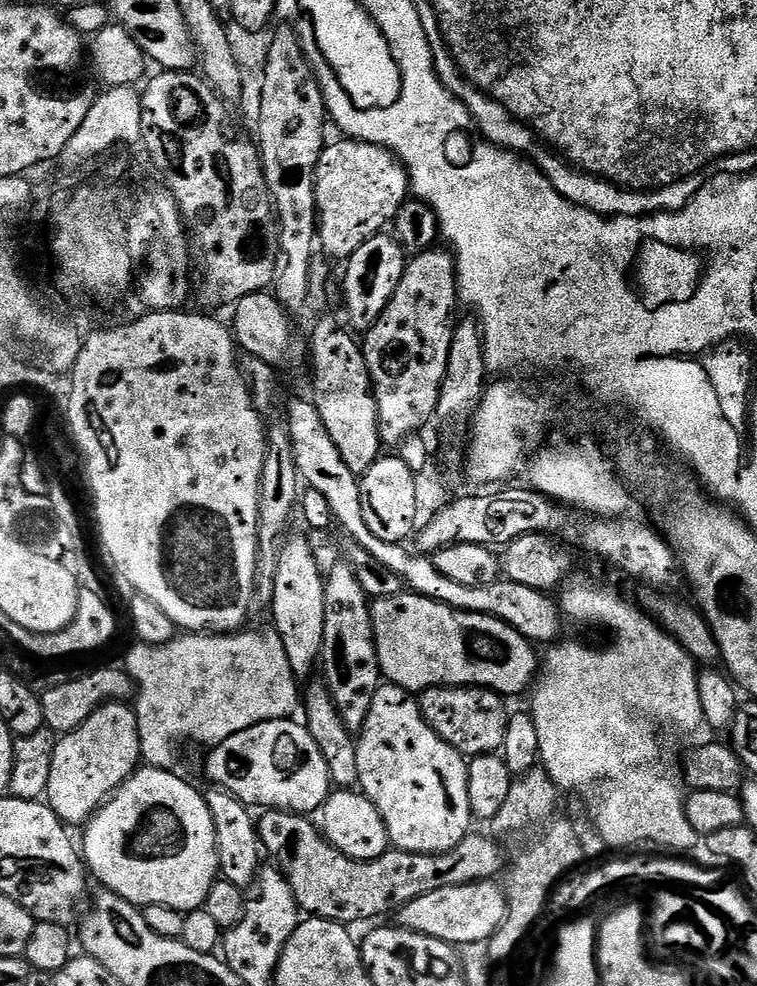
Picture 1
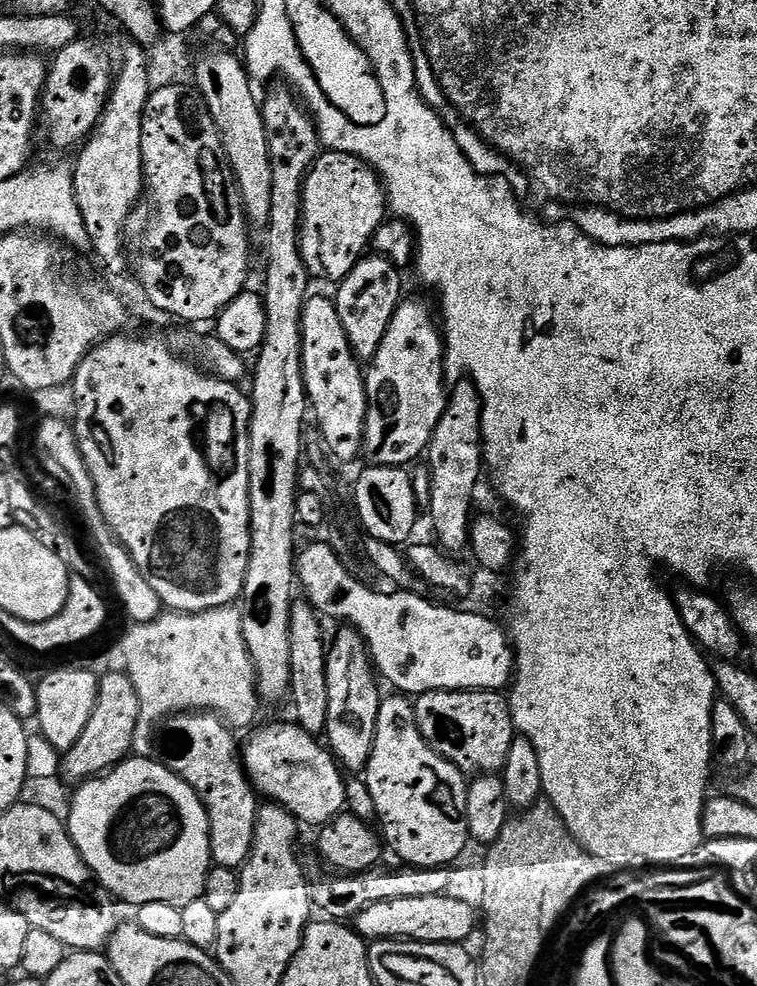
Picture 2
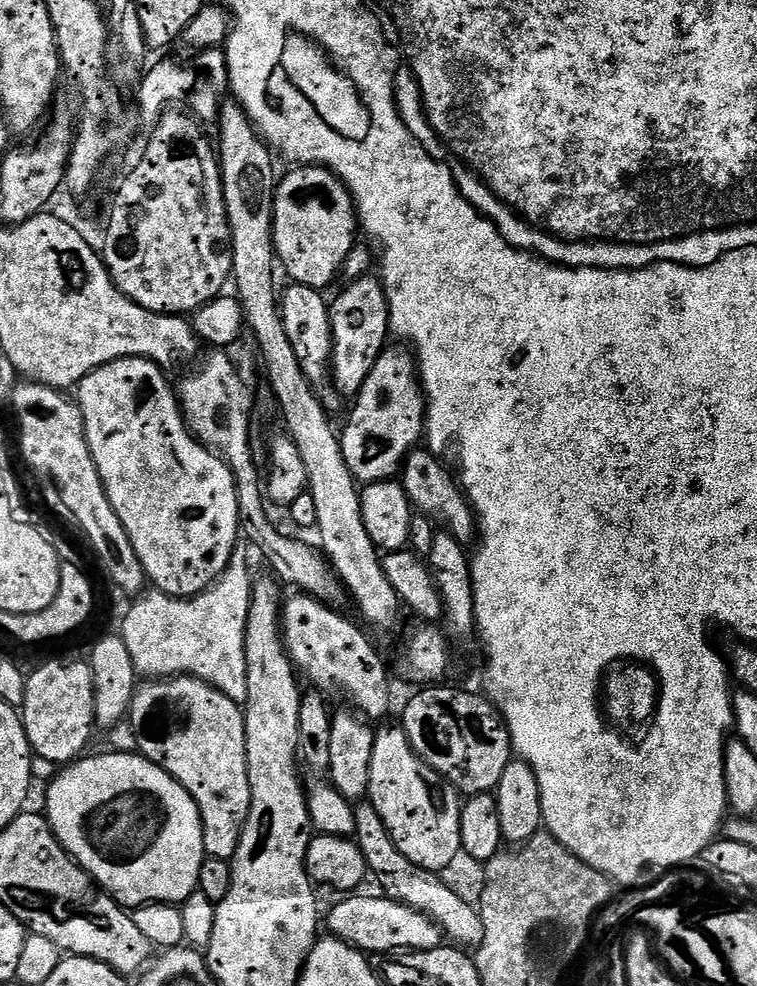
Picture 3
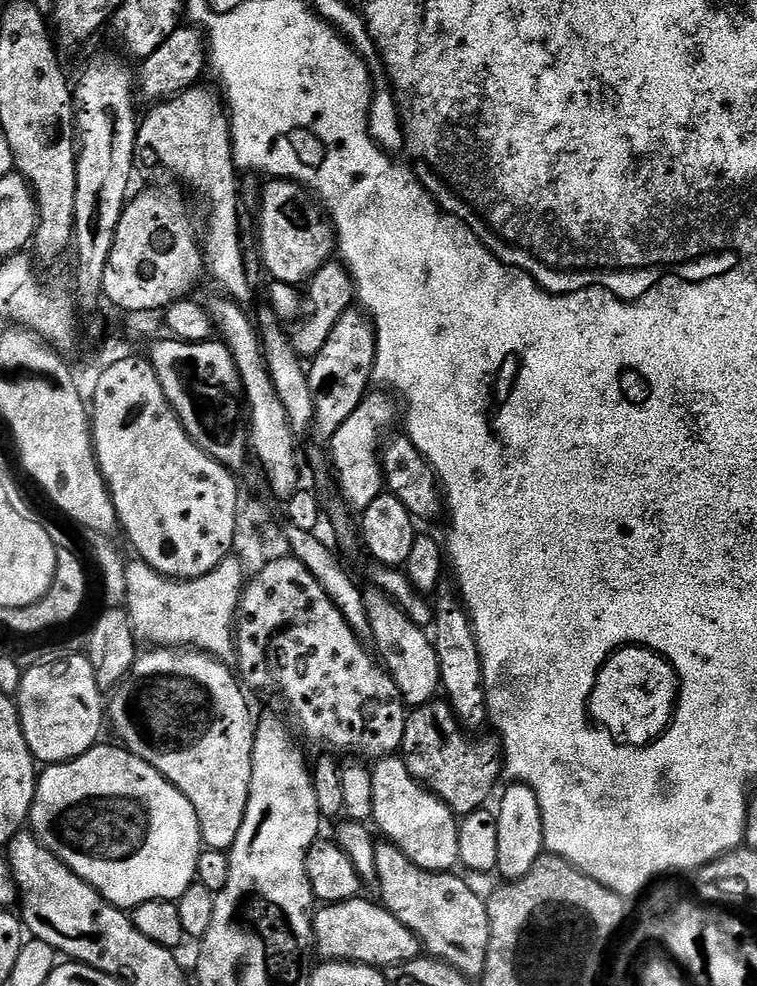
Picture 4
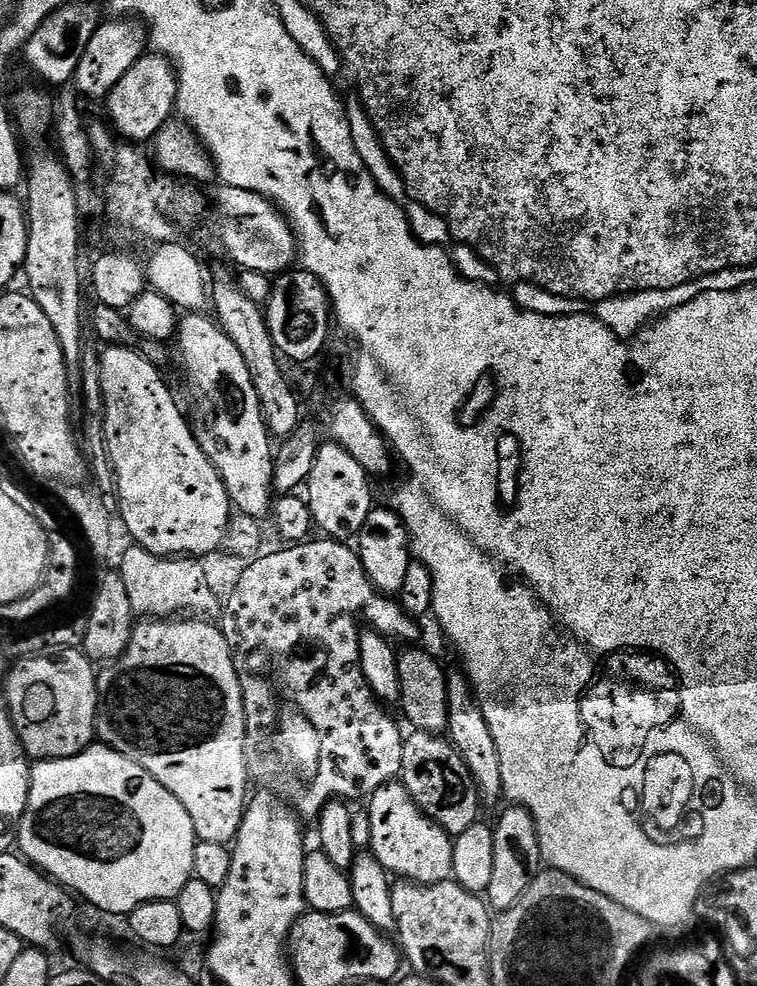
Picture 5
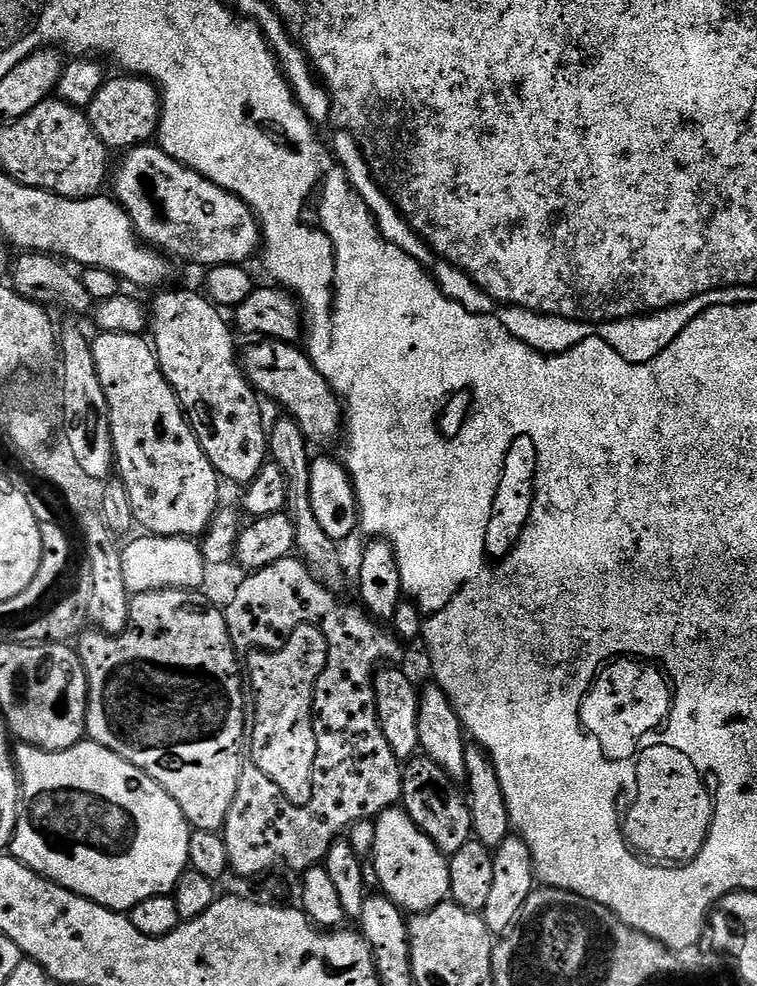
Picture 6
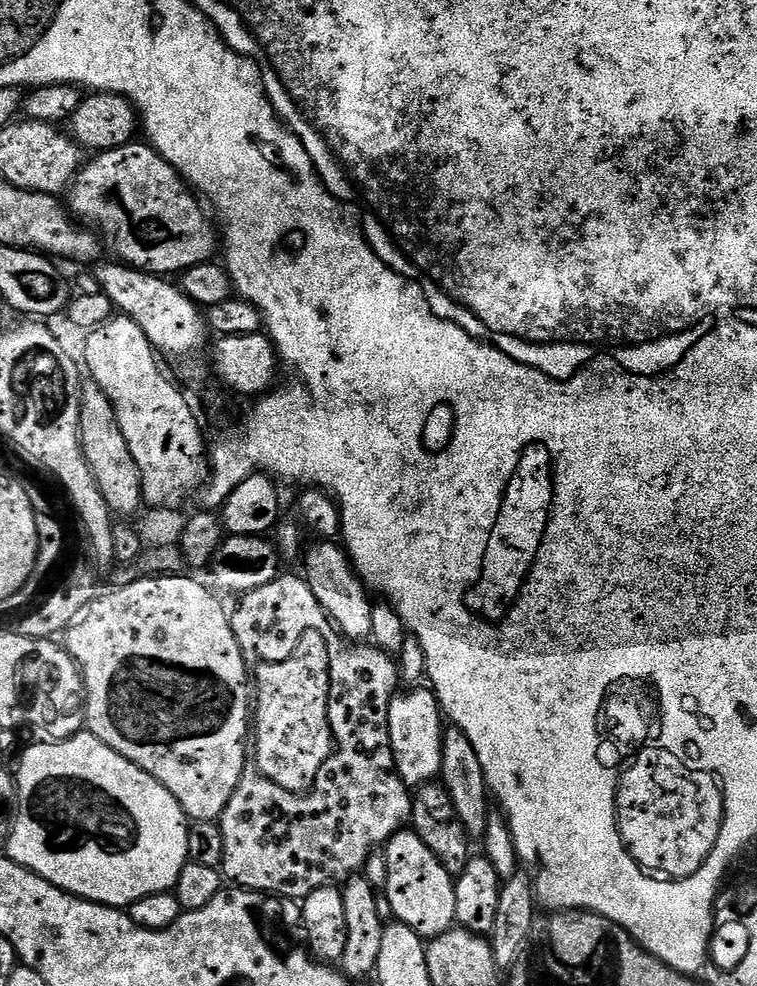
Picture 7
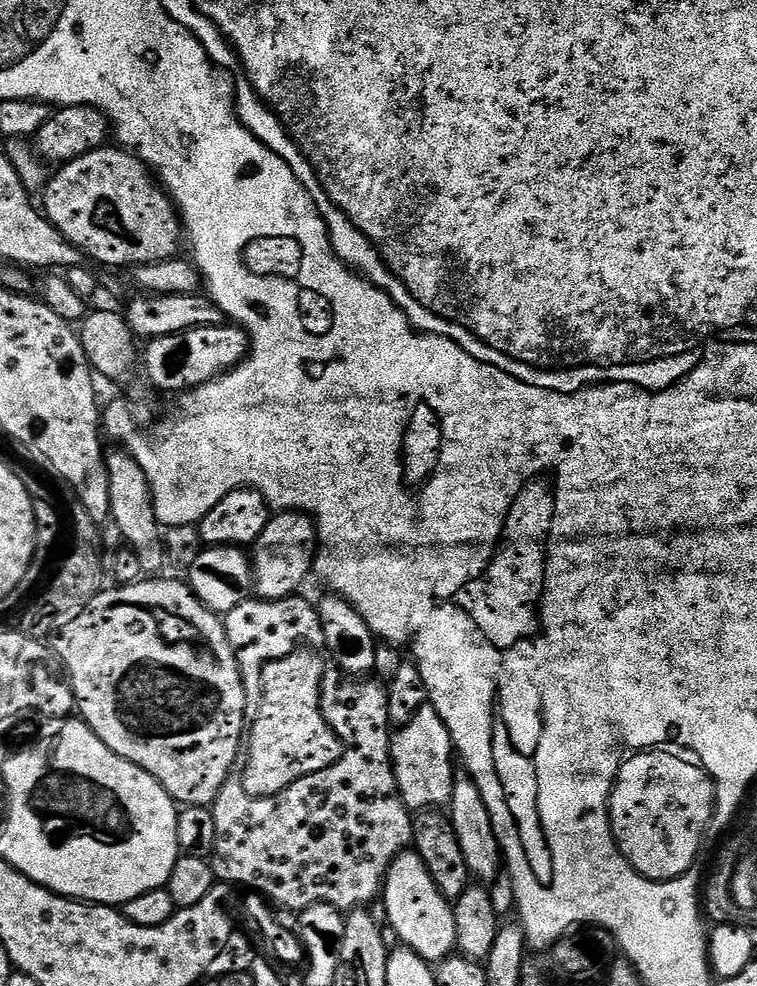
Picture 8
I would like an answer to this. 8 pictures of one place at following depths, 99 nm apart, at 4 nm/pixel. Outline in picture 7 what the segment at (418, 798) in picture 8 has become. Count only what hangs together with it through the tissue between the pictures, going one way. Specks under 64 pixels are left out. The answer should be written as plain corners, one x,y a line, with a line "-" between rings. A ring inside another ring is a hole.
412,686
396,694
389,704
389,736
401,782
409,790
431,784
442,770
442,738
446,727
440,701
428,686

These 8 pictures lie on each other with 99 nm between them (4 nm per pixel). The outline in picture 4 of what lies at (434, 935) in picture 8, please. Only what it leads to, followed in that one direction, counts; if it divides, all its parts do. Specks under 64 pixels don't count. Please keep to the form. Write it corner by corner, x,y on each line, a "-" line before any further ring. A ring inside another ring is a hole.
399,755
377,759
371,769
373,778
373,814
375,827
381,828
383,839
390,840
418,866
431,872
451,872
457,867
458,817
433,792
410,774

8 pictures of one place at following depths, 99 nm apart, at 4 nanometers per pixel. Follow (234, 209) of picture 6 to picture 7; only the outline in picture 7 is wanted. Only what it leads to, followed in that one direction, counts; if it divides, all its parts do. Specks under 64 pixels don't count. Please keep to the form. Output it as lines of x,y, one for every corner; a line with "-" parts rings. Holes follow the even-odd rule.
147,142
124,144
121,148
93,155
77,173
67,196
66,204
71,215
81,225
95,229
101,241
112,243
112,252
116,255
112,256
119,263
138,271
167,277
168,272
183,273
190,266
209,263
215,257
212,256
215,252
217,255
218,232
212,229
204,213
205,205
201,197
180,172
174,170
174,166
170,166
170,162
166,162
166,158
162,158
162,154
158,154

